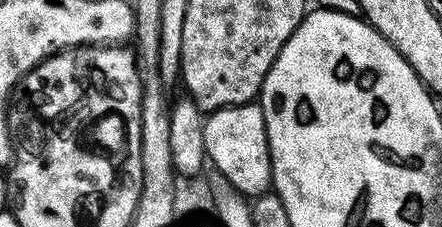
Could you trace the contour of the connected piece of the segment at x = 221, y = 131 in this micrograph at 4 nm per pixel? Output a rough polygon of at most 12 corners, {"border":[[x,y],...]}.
{"border":[[259,104],[211,110],[211,168],[245,198],[273,188]]}

